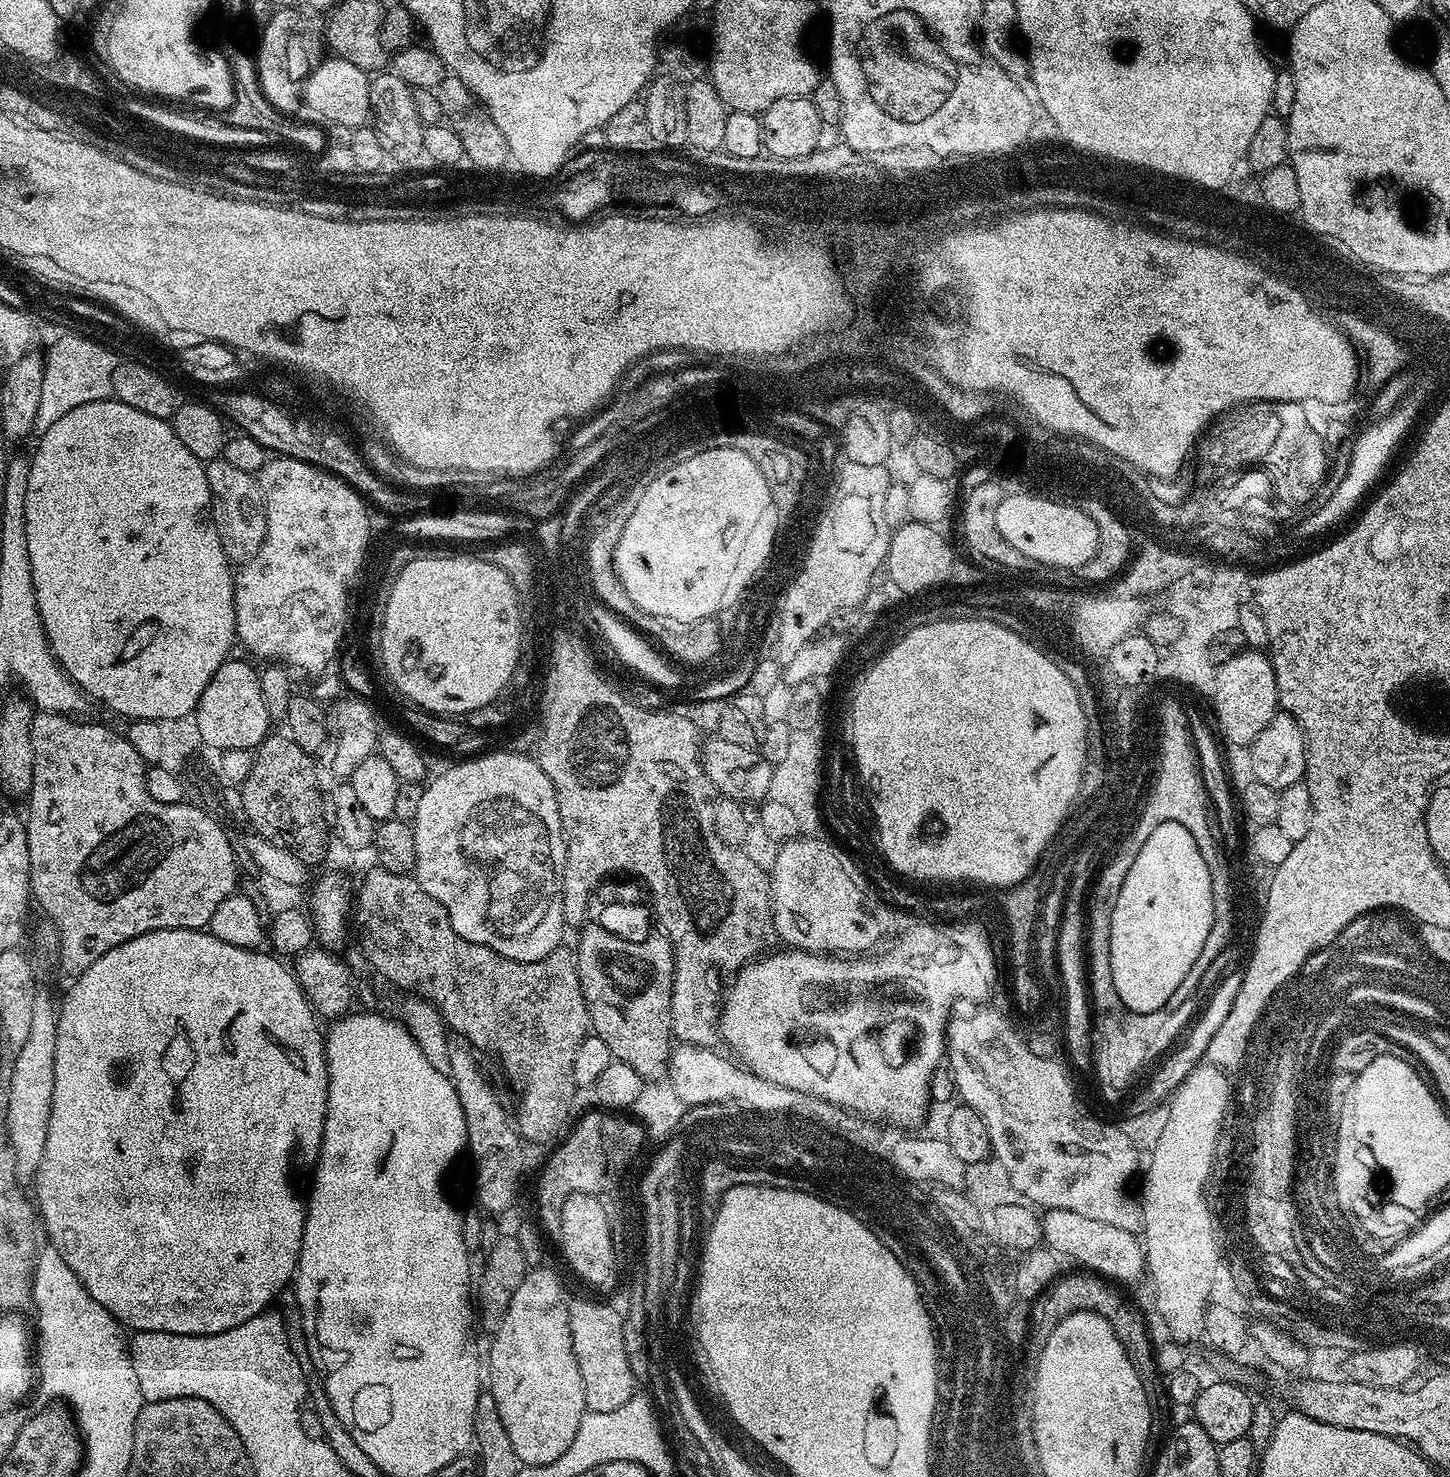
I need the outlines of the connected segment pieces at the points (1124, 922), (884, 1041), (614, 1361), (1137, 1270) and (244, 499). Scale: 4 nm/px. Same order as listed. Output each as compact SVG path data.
M1160 822L1154 834L1146 838L1146 843L1135 850L1133 856L1130 874L1126 874L1126 882L1122 882L1114 914L1110 916L1112 972L1116 972L1116 988L1120 988L1120 996L1124 996L1132 1008L1156 1008L1156 1004L1168 1000L1172 988L1182 986L1182 978L1190 974L1196 962L1196 952L1200 952L1205 944L1206 934L1210 934L1214 922L1210 869L1198 842L1194 842L1194 834L1178 822Z
M936 922L940 924L916 924L909 932L904 932L888 949L885 947L883 950L877 951L875 954L864 954L859 958L841 958L836 954L821 954L818 952L801 952L799 950L784 950L788 952L772 952L761 955L755 960L749 960L743 968L739 969L735 973L736 976L732 980L732 985L727 985L726 995L722 1000L722 1007L720 1010L720 1019L718 1021L718 1036L721 1041L725 1040L728 1043L727 1051L731 1053L733 1057L748 1071L753 1072L756 1076L774 1082L778 1086L786 1086L790 1090L795 1092L803 1092L805 1096L809 1098L815 1098L817 1100L825 1100L827 1104L832 1104L833 1107L845 1112L857 1112L860 1116L865 1116L868 1120L880 1120L876 1122L887 1122L889 1125L897 1126L902 1130L916 1130L920 1123L924 1120L924 1115L927 1114L928 1108L930 1109L930 1101L928 1099L928 1087L930 1086L930 1078L936 1073L936 1069L941 1067L942 1061L946 1056L946 1033L948 1031L948 1021L953 1015L955 1006L959 1000L980 1000L976 1002L984 1002L988 995L992 992L992 987L996 984L996 956L992 953L992 944L988 941L988 936L979 928L976 924L970 924L971 922Z
M602 1302L593 1304L578 1303L572 1306L572 1345L574 1346L574 1358L578 1358L578 1370L582 1370L582 1390L586 1394L586 1409L589 1412L607 1414L610 1410L616 1410L626 1404L628 1392L637 1395L638 1390L631 1385L631 1376L628 1375L627 1361L624 1361L624 1353L627 1349L620 1340L620 1320L617 1320L615 1312L607 1306L603 1308Z
M1047 1209L1040 1221L1043 1243L1050 1250L1062 1254L1069 1261L1085 1264L1093 1273L1107 1278L1109 1281L1121 1280L1124 1284L1132 1284L1146 1272L1144 1262L1144 1245L1137 1233L1118 1230L1118 1226L1109 1226L1107 1222L1098 1222L1095 1218L1082 1218L1082 1214L1074 1214L1074 1210Z
M223 458L207 461L204 473L212 495L212 520L216 523L222 550L233 565L242 566L258 554L266 538L266 506L259 479L253 473L230 466Z

